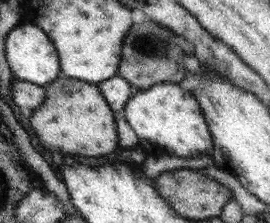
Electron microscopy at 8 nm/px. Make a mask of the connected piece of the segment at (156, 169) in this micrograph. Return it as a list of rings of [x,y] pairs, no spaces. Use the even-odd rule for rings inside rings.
[[[209,149],[198,157],[177,157],[176,155],[163,157],[148,157],[143,164],[142,171],[151,178],[159,176],[168,170],[179,170],[183,167],[202,169],[207,167],[209,161],[213,161],[213,150]]]

